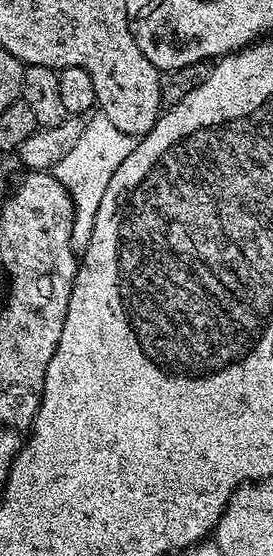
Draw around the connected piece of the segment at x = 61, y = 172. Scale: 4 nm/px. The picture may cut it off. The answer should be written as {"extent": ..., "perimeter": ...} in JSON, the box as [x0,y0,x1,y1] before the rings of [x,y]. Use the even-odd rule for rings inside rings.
{"extent":[54,113,133,221],"perimeter":[[[103,113],[93,114],[85,122],[82,137],[78,137],[78,145],[74,145],[74,149],[70,149],[70,153],[66,153],[66,157],[62,157],[62,161],[58,161],[54,169],[56,180],[67,189],[81,220],[91,221],[96,216],[110,177],[118,169],[118,165],[122,165],[122,161],[130,157],[133,146],[133,136],[122,133],[122,129],[114,126]]]}

